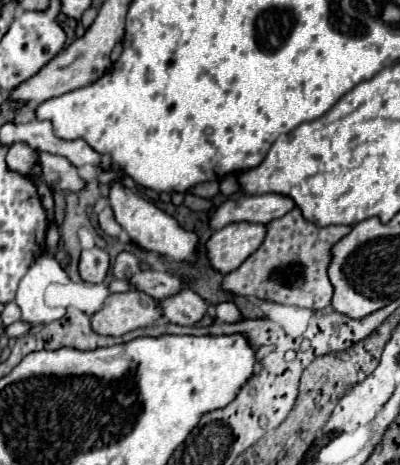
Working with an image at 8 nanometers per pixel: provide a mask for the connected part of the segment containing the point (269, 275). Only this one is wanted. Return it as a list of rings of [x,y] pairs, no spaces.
[[[294,209],[266,225],[266,239],[262,241],[262,245],[236,271],[224,275],[222,289],[236,295],[254,295],[258,299],[306,307],[312,311],[326,309],[334,291],[326,275],[326,267],[330,263],[330,249],[348,231],[350,227],[342,225],[316,227],[314,223],[304,221],[302,213]]]

